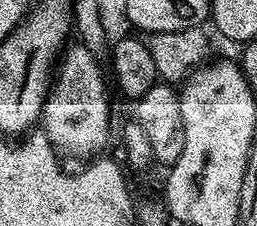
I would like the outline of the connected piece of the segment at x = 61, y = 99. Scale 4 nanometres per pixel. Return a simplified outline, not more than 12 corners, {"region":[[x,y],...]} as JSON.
{"region":[[83,44],[65,45],[42,130],[65,159],[108,142],[108,88]]}

